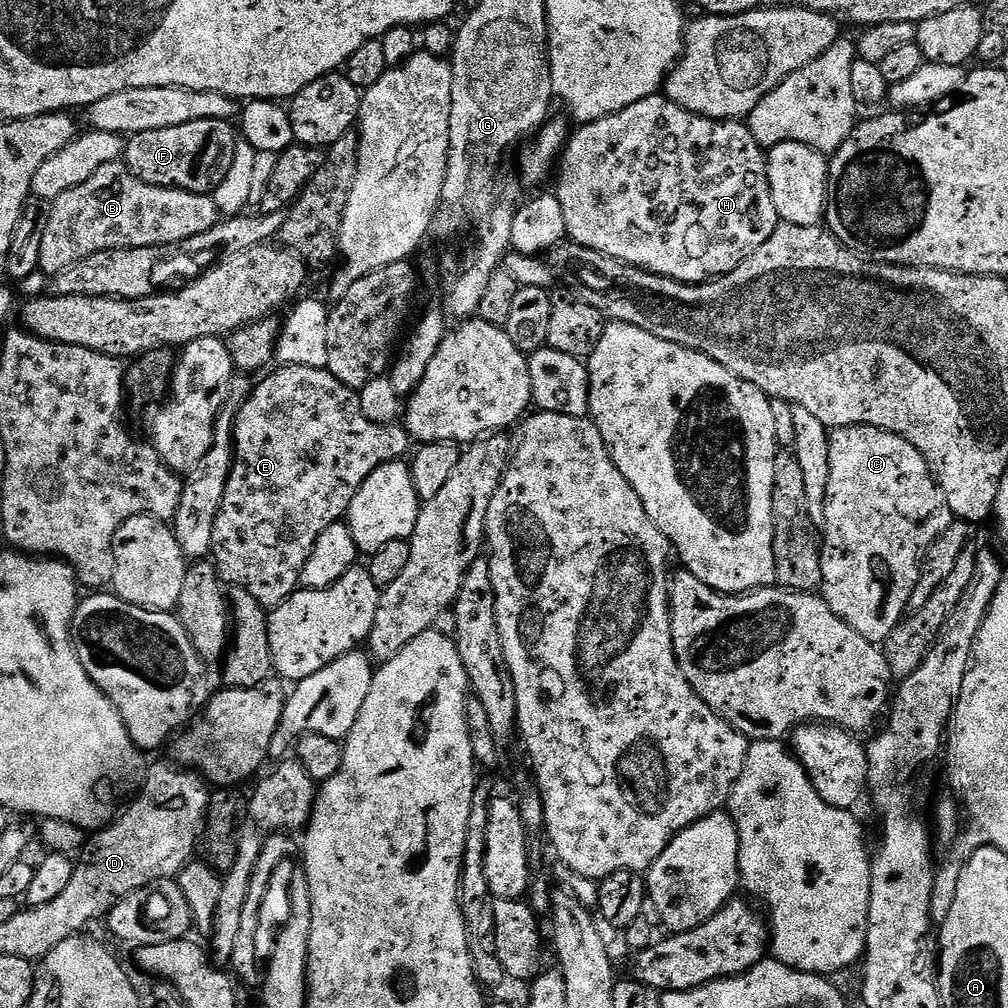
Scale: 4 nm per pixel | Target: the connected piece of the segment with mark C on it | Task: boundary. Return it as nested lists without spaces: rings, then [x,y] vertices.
[[[859,424],[853,428],[834,428],[830,432],[830,482],[828,483],[828,498],[824,505],[824,526],[826,530],[822,532],[821,560],[823,582],[820,587],[820,595],[830,606],[830,610],[838,614],[856,633],[862,634],[867,641],[874,645],[882,644],[897,625],[904,618],[909,609],[909,600],[920,580],[920,565],[922,553],[927,551],[929,545],[933,543],[945,532],[953,522],[953,514],[945,501],[945,495],[940,492],[940,486],[936,482],[936,477],[928,469],[928,464],[924,461],[923,454],[917,450],[908,440],[901,436],[895,436],[892,432],[884,432],[881,428],[867,428]]]

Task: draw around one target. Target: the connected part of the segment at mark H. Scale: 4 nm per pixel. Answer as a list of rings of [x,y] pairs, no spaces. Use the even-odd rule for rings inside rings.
[[[657,94],[642,98],[642,102],[634,102],[634,106],[626,106],[626,110],[615,112],[606,118],[581,123],[577,128],[580,129],[577,132],[575,129],[569,135],[568,143],[560,154],[558,171],[554,176],[554,194],[558,202],[562,202],[562,214],[566,214],[568,236],[580,248],[588,248],[591,252],[618,260],[621,264],[631,264],[633,268],[644,268],[647,272],[657,272],[660,276],[669,276],[687,284],[703,284],[706,280],[725,276],[727,272],[746,262],[746,258],[750,258],[750,254],[754,254],[754,250],[758,250],[758,246],[762,246],[762,242],[766,242],[766,238],[770,238],[770,234],[774,234],[774,230],[782,223],[774,206],[774,198],[771,197],[765,149],[760,147],[747,123],[740,120],[712,120],[709,116],[699,116],[678,106],[667,96]]]

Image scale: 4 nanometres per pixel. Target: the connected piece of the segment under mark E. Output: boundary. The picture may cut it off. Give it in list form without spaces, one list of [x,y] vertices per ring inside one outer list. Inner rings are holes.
[[[287,365],[278,368],[277,372],[267,373],[269,376],[236,412],[234,459],[226,494],[222,494],[222,506],[214,522],[211,555],[213,561],[221,565],[229,563],[230,571],[240,571],[246,579],[252,580],[247,581],[246,587],[265,606],[286,602],[286,598],[301,587],[300,575],[320,535],[331,524],[341,523],[347,517],[354,494],[358,494],[362,482],[366,482],[378,466],[391,460],[404,460],[414,444],[408,429],[399,423],[370,422],[370,418],[362,414],[359,391],[334,378],[327,367]]]

